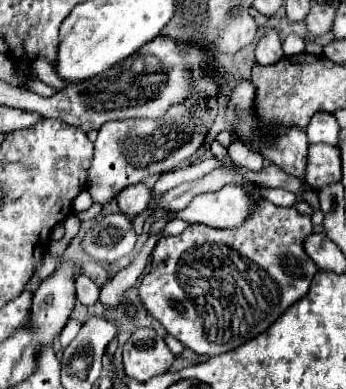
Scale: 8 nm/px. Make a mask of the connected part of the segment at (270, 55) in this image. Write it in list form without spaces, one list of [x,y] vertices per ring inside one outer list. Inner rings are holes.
[[[269,30],[267,36],[257,44],[255,56],[257,56],[259,64],[275,64],[275,62],[279,62],[279,58],[283,58],[281,42],[279,42],[279,36],[275,34],[275,30]]]

